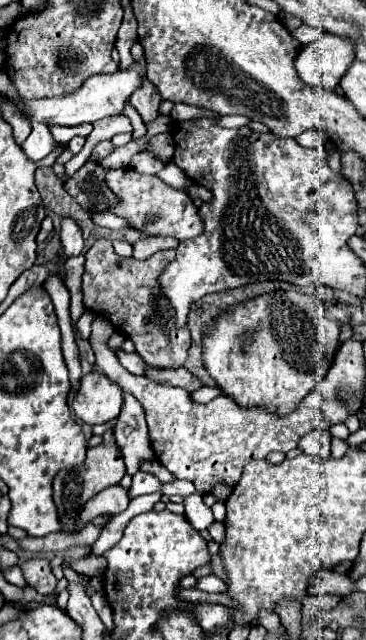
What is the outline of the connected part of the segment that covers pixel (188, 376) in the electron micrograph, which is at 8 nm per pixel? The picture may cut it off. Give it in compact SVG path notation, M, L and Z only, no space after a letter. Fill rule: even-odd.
M147 366L147 376L153 378L153 382L161 382L167 386L179 386L185 388L187 392L195 392L199 390L203 384L201 380L197 380L189 370L185 368L175 368L175 370L157 370Z

